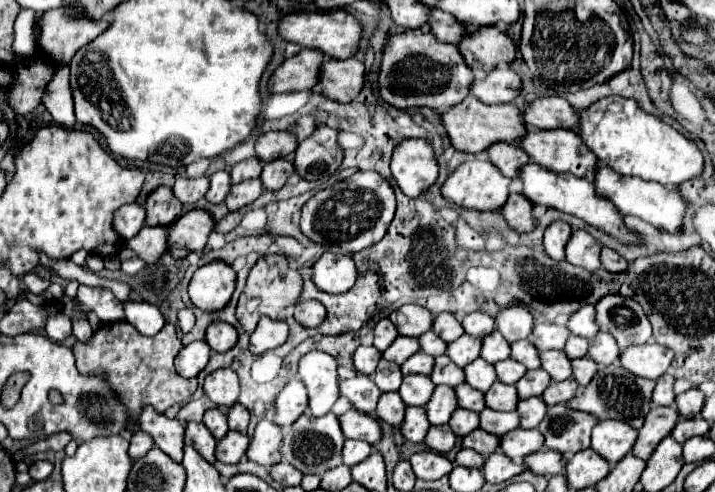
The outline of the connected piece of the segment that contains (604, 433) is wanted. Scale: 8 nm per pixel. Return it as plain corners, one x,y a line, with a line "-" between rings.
603,420
593,428
591,448
599,452
609,464
617,464
625,454
631,452
637,440
637,430
617,420

